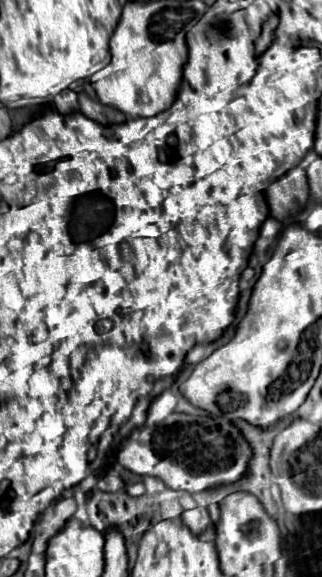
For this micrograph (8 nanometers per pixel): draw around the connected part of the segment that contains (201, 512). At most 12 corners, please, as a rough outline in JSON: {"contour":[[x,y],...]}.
{"contour":[[206,508],[182,512],[182,522],[194,532],[202,534],[210,524]]}

